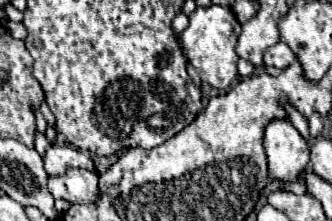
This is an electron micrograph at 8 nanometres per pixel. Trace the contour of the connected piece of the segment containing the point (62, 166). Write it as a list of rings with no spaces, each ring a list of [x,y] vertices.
[[[50,146],[44,158],[44,166],[46,166],[46,174],[48,176],[58,176],[58,174],[66,174],[66,170],[70,168],[86,168],[86,170],[94,170],[94,162],[90,156],[80,154],[76,148],[72,146]]]

